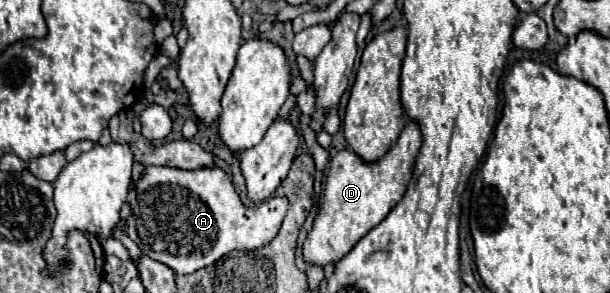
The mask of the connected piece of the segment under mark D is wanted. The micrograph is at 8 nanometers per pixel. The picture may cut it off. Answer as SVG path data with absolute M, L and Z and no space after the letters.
M409 122L403 128L399 140L377 164L365 164L349 148L337 152L331 158L321 208L313 220L311 232L303 242L303 260L307 264L319 268L325 268L327 264L337 264L343 256L347 256L353 250L353 246L369 230L373 230L389 214L389 210L405 194L419 146L421 146L421 132L417 124Z

